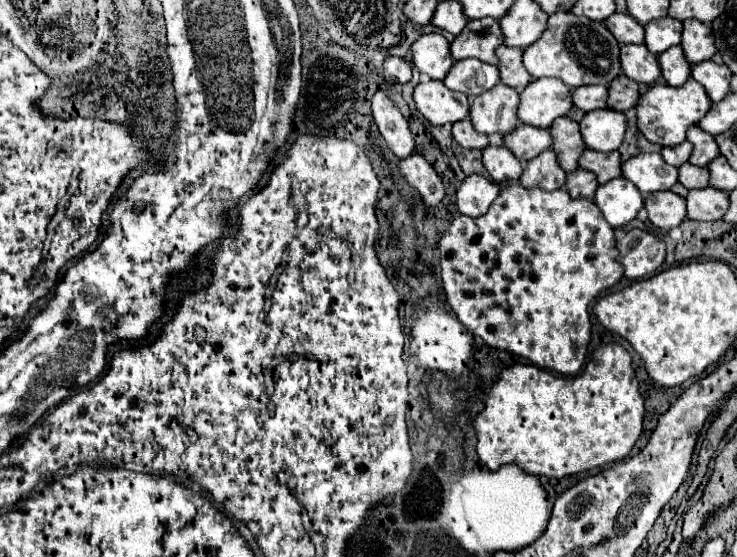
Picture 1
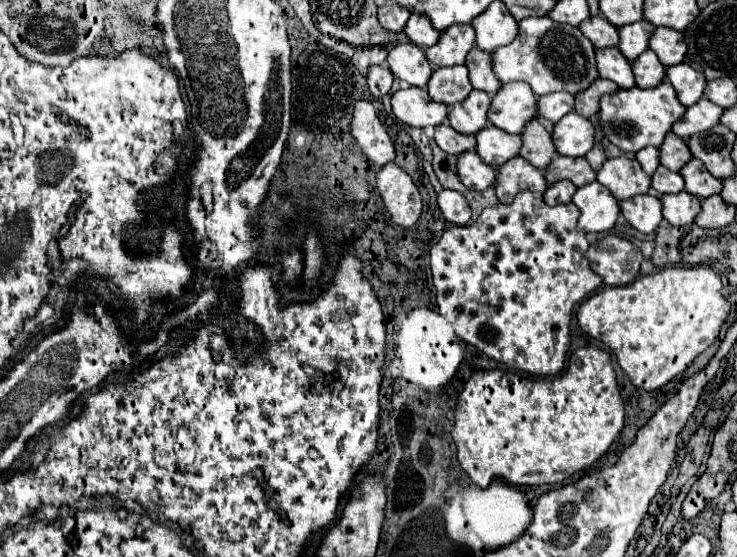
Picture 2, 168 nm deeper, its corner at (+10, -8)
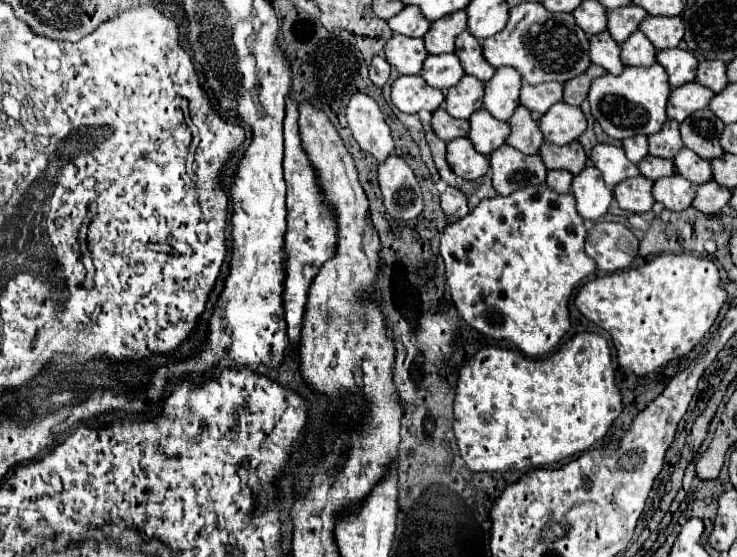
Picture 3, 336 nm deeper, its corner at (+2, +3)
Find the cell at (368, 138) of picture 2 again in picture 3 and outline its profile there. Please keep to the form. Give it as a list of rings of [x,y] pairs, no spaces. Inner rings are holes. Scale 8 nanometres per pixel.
[[[356,93],[350,97],[346,105],[346,123],[360,149],[370,153],[376,161],[384,161],[392,153],[394,141],[390,127],[386,125],[376,101],[368,95]]]

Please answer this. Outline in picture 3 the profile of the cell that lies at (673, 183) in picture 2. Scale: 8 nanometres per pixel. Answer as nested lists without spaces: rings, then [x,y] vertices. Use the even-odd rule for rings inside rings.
[[[646,155],[640,163],[638,163],[638,171],[642,175],[646,175],[648,179],[656,181],[660,177],[668,177],[674,173],[674,165],[670,159],[662,159],[662,157],[652,157],[652,155]]]

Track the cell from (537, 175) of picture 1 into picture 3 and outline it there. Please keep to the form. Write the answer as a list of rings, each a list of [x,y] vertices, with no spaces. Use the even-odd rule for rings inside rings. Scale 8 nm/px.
[[[508,145],[490,153],[490,173],[498,195],[510,195],[526,185],[542,185],[546,179],[546,167],[538,155],[522,155]]]

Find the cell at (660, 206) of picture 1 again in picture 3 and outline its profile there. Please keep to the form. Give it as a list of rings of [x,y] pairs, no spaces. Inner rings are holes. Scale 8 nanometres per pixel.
[[[638,175],[630,177],[626,181],[620,181],[614,187],[614,199],[618,201],[618,207],[630,213],[646,213],[654,205],[652,197],[652,181]]]

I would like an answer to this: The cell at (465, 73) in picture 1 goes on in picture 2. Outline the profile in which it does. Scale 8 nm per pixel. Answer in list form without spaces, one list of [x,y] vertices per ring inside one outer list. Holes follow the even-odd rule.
[[[446,66],[446,68],[434,70],[434,74],[428,82],[428,92],[430,92],[432,100],[442,102],[446,106],[452,106],[452,104],[466,100],[466,96],[472,92],[468,68]]]

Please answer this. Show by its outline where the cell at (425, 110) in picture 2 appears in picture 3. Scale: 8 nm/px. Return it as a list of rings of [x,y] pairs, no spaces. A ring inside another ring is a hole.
[[[400,75],[392,83],[392,103],[402,113],[418,113],[420,109],[434,111],[444,103],[444,93],[426,85],[420,75]]]

